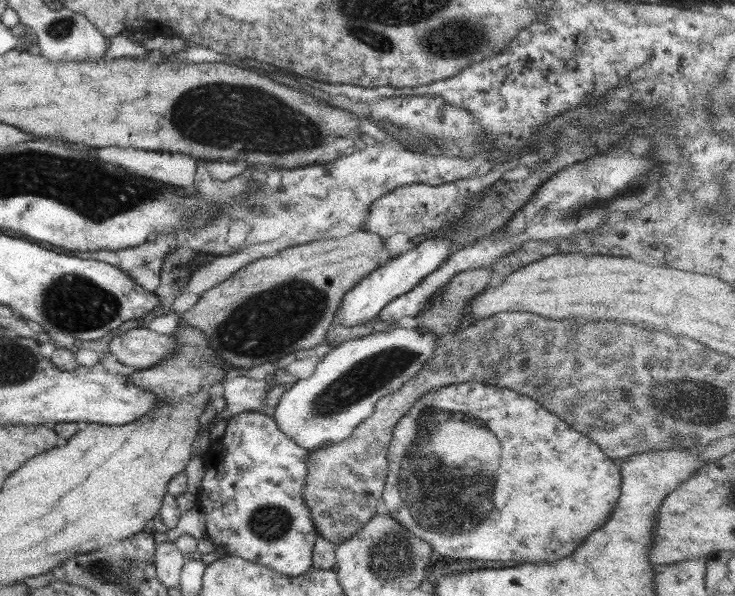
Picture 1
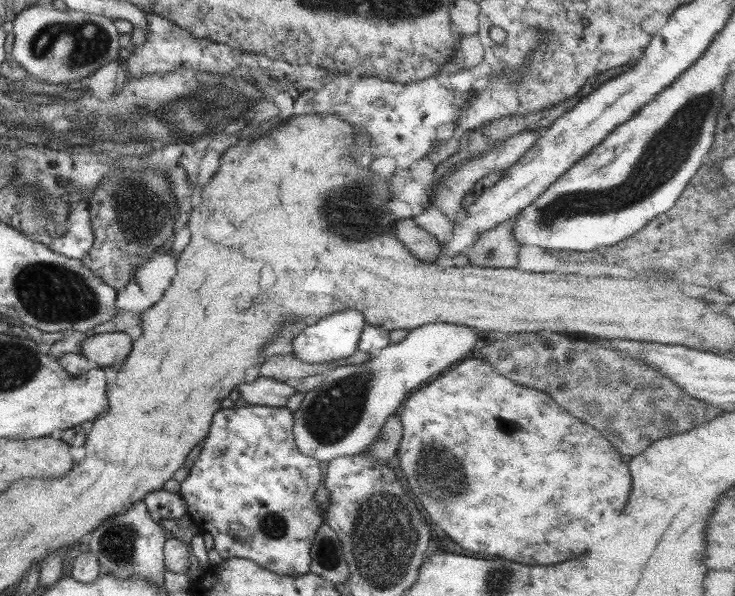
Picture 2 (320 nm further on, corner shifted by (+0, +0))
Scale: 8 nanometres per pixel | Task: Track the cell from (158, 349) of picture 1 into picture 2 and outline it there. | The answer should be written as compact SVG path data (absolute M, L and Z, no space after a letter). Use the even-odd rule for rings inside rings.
M107 332L85 339L80 346L80 355L102 369L116 368L131 350L132 342L124 332Z

